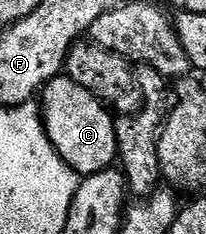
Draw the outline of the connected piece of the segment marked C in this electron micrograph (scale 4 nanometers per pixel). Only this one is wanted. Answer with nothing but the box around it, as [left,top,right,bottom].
[40,76,118,176]

